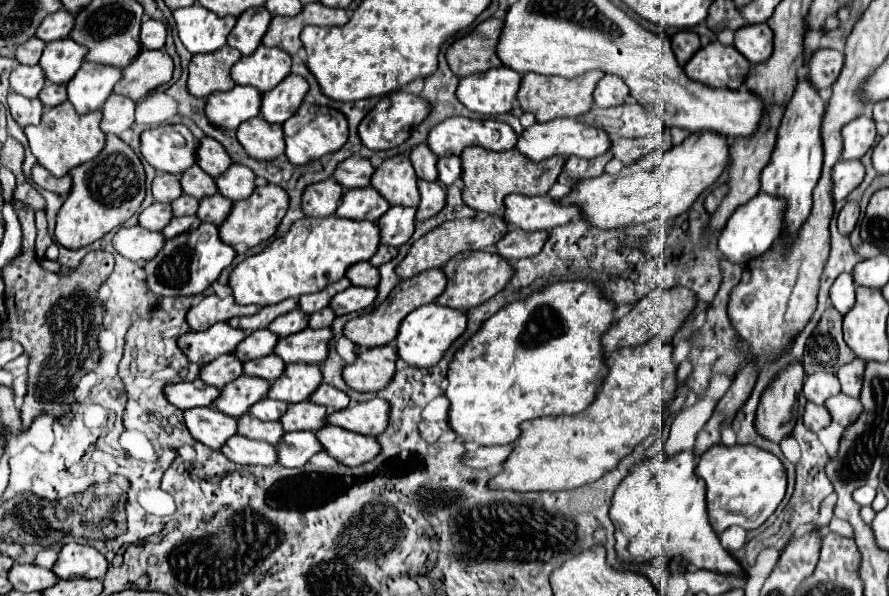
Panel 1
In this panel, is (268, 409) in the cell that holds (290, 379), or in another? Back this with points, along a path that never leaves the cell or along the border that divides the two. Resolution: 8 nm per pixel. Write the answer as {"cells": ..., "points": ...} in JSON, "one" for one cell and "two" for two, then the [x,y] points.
{"cells":"two","points":[[267,396],[270,399],[285,401],[289,404]]}

